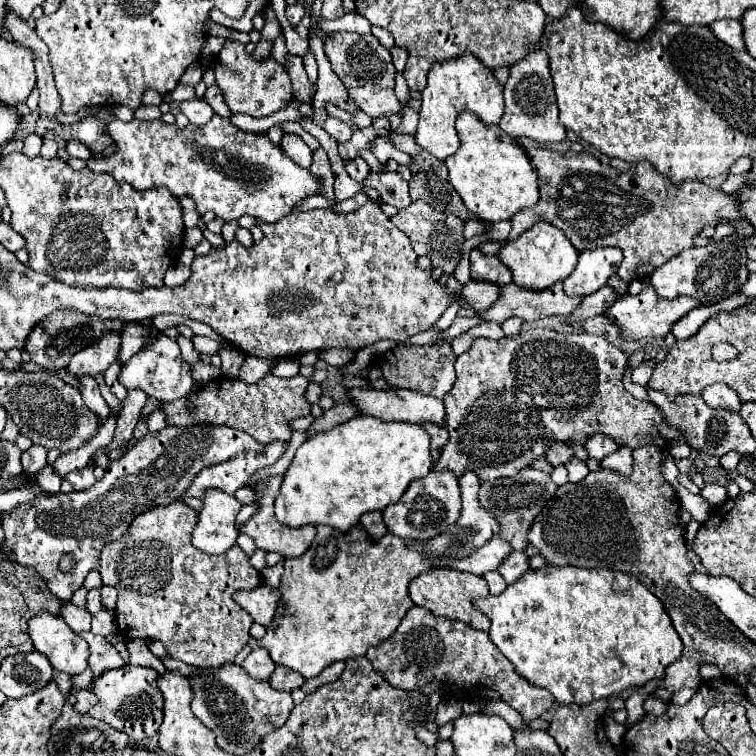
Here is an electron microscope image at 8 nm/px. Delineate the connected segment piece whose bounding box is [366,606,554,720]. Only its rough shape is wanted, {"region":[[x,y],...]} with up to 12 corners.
{"region":[[410,608],[366,656],[390,686],[554,704],[486,632]]}

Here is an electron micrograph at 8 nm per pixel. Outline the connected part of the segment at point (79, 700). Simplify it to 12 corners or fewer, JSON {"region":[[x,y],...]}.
{"region":[[74,690],[74,708],[88,712],[96,696],[88,690]]}

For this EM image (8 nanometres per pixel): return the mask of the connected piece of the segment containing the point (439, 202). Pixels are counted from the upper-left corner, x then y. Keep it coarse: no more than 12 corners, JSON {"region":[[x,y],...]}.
{"region":[[444,164],[414,174],[410,198],[464,222],[476,218],[448,182]]}

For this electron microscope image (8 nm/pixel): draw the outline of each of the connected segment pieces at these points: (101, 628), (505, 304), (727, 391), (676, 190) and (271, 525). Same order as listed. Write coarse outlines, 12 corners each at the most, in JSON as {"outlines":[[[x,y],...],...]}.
{"outlines":[[[100,610],[92,616],[92,634],[118,632],[114,614]],[[512,282],[500,290],[484,322],[518,316],[532,322],[570,314],[580,298],[564,294],[562,282],[542,292]],[[726,384],[706,386],[702,398],[714,408],[740,412],[738,394]],[[526,148],[540,220],[578,252],[620,248],[624,282],[742,218],[734,196],[648,162]],[[282,476],[260,480],[258,510],[240,528],[260,550],[302,556],[316,526],[286,528],[274,516]]]}

